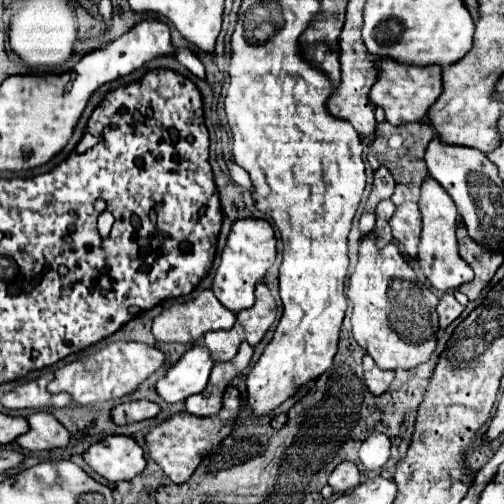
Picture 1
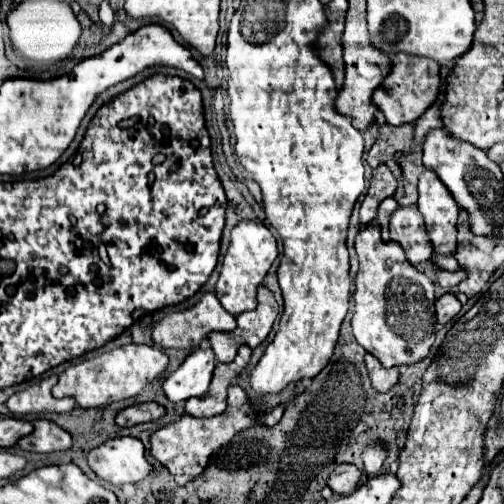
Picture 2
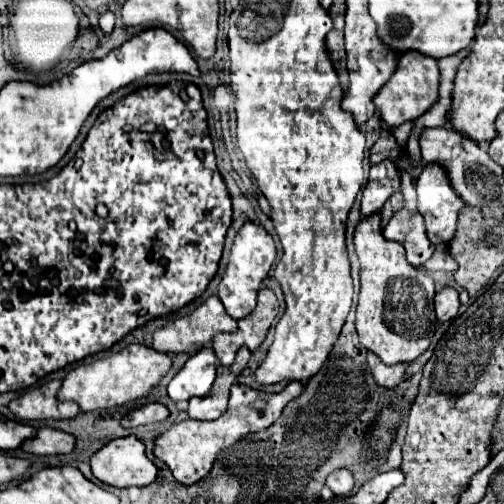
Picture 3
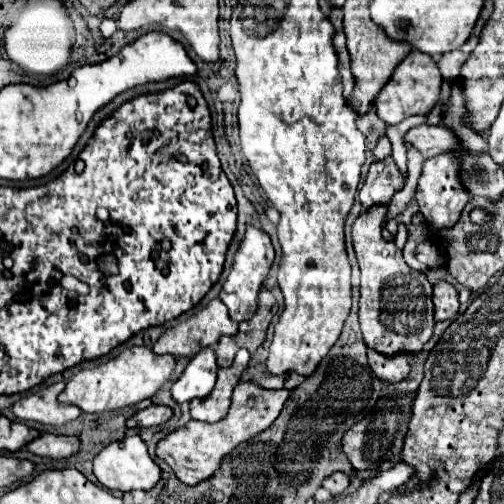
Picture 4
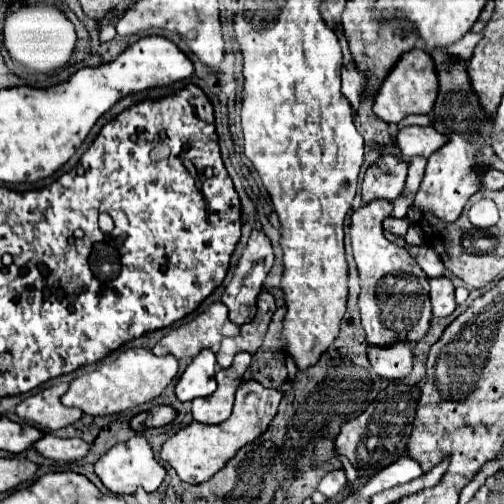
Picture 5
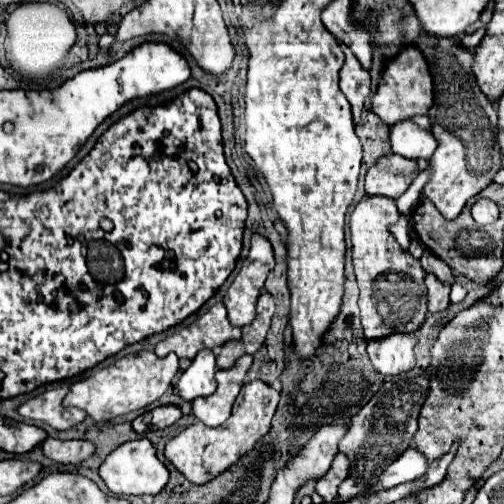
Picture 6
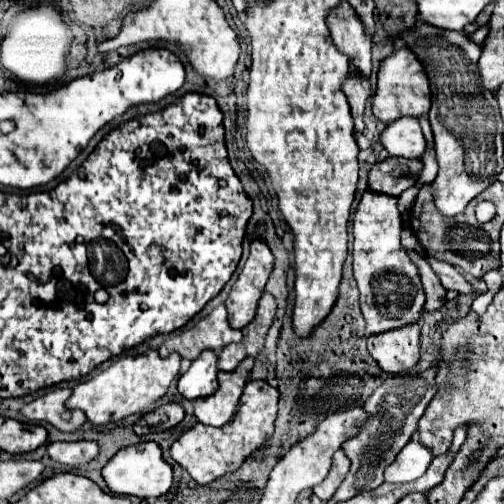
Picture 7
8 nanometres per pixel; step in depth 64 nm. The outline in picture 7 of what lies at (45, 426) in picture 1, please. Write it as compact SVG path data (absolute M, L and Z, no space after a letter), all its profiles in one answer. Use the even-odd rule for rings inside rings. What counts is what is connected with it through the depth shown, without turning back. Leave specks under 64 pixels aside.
M50 442L46 448L52 460L70 468L80 468L92 462L100 452L96 442Z

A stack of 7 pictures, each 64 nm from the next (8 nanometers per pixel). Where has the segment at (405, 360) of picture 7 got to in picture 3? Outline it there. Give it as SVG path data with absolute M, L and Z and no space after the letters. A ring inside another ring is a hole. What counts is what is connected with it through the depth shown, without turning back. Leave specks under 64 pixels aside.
M368 352L368 366L372 370L376 384L384 388L396 386L404 378L404 372L406 372L406 364L392 364L392 366L380 364L380 358L374 352Z

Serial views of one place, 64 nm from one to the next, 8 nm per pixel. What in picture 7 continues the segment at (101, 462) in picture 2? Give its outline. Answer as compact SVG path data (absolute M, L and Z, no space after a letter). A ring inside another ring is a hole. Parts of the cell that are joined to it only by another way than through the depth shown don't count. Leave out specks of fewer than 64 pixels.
M140 442L136 446L122 448L102 468L102 476L104 476L104 480L112 492L132 494L138 498L160 498L174 484L172 466L162 458L162 450L156 442Z

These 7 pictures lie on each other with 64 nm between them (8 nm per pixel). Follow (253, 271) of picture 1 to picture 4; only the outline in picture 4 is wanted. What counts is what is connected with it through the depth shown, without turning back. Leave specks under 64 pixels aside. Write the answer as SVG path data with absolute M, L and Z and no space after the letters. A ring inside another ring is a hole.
M248 226L246 228L246 236L240 242L240 250L238 250L238 254L234 258L232 272L226 278L226 282L222 286L222 292L220 292L220 300L230 310L230 318L234 322L244 322L244 320L250 320L254 316L254 312L256 312L256 298L258 298L258 292L260 292L260 286L262 286L264 278L270 272L272 262L274 262L274 248L272 248L270 236L264 230L260 230L260 228Z

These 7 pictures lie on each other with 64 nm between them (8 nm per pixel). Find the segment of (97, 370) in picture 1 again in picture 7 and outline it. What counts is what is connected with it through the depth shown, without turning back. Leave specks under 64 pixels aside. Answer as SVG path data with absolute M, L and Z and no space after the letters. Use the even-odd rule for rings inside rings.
M150 350L140 356L122 356L110 368L98 372L96 376L84 382L78 382L66 406L82 410L86 418L96 426L124 420L136 412L146 410L148 406L152 406L156 400L160 400L168 392L170 382L180 372L180 362L182 358L176 352L170 354L168 358L160 358L156 350Z

